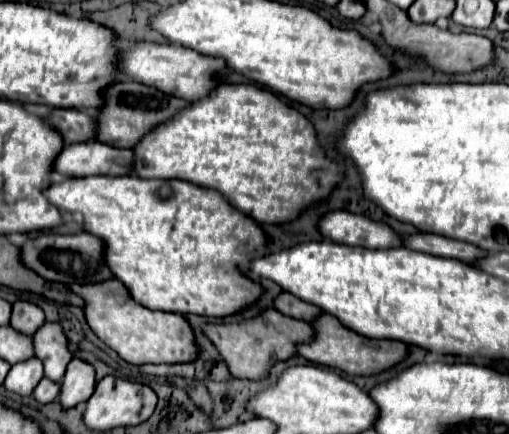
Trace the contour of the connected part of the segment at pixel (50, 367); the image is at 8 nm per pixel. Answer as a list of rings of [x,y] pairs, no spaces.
[[[45,322],[35,334],[35,356],[45,364],[45,376],[59,382],[73,354],[67,348],[67,336],[59,322]]]

